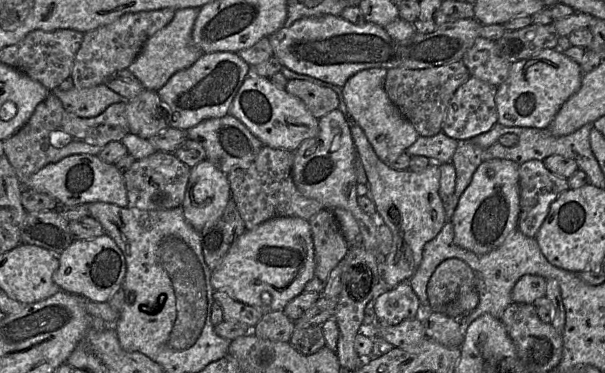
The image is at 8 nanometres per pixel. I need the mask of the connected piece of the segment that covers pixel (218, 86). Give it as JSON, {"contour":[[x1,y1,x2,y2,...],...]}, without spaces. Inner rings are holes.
{"contour":[[218,51,204,53,192,66,176,72,157,91,169,110,169,127,187,132,206,120,229,115,232,101,250,73,250,67,238,53]]}

